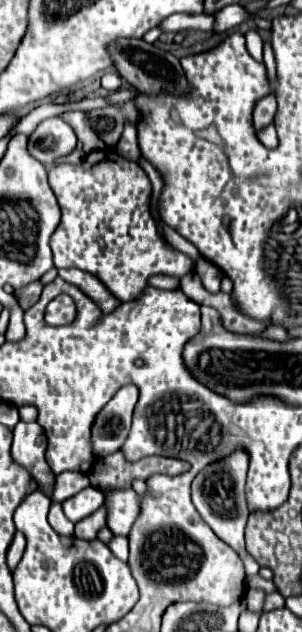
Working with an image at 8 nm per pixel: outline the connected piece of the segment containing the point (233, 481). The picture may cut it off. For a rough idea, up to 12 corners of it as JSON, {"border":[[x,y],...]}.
{"border":[[248,453],[208,465],[192,481],[192,503],[240,555],[244,547]]}

